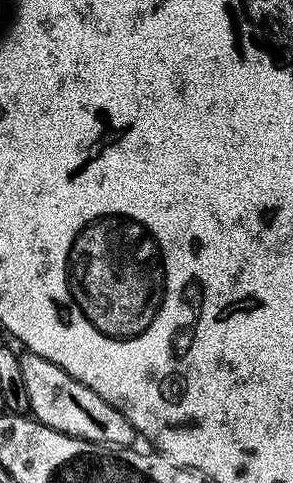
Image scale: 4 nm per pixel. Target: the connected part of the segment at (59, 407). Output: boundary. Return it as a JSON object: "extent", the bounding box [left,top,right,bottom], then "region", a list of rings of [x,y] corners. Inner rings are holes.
{"extent":[20,351,138,447],"region":[[[29,351],[20,356],[20,364],[28,391],[29,411],[40,423],[68,436],[109,447],[131,447],[135,443],[133,440],[137,439],[138,434],[130,426],[126,416],[60,366]]]}

